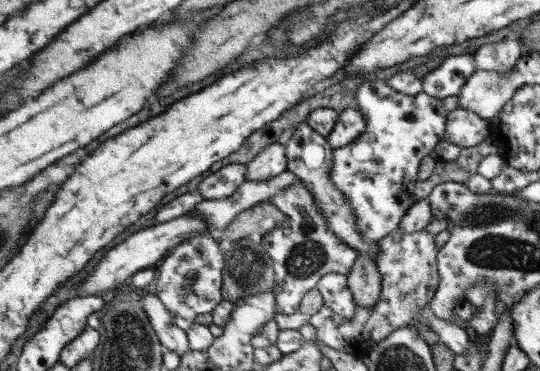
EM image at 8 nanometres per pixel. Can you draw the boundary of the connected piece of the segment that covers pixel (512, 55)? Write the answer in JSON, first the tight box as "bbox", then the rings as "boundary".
{"bbox":[473,38,522,73],"boundary":[[[504,38],[494,44],[484,44],[473,55],[474,70],[504,73],[512,71],[516,61],[522,56],[522,43],[518,38]]]}

